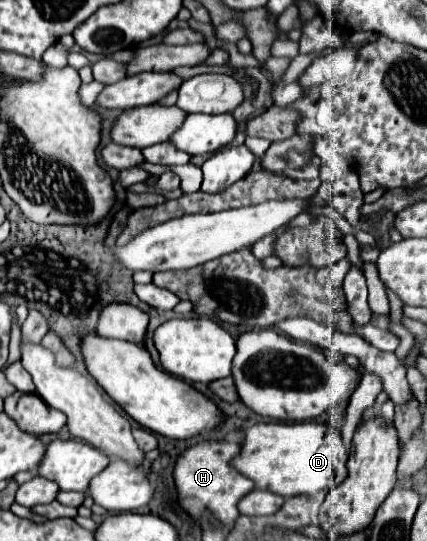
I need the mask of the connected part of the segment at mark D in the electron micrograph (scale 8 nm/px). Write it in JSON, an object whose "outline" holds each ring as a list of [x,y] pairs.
{"outline":[[[257,423],[245,429],[237,467],[241,467],[259,489],[269,489],[283,497],[315,495],[347,479],[347,451],[341,435],[325,423]]]}

